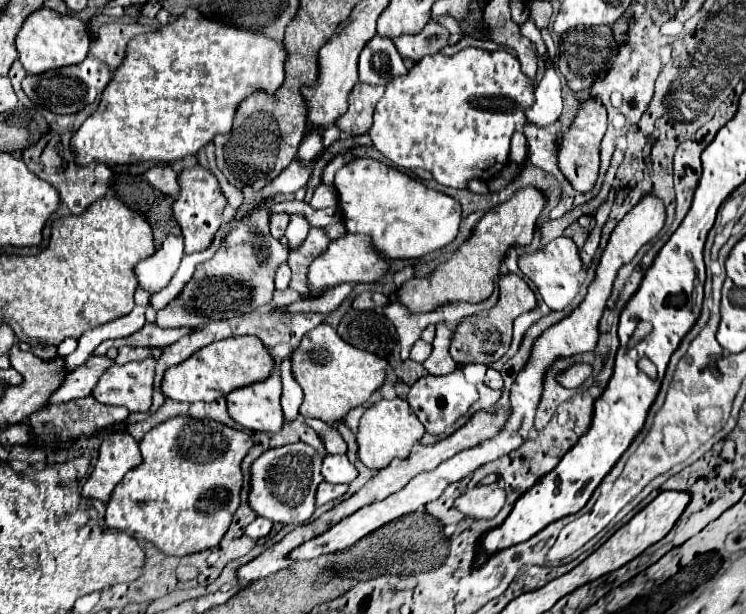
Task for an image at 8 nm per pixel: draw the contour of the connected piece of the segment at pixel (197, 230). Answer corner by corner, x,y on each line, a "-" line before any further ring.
199,164
193,166
193,168
185,168
179,174
179,186
181,186
181,190
179,190
179,196
173,202
171,210
173,210
173,216
175,216
177,224
183,230
185,254
201,252
213,242
215,232
223,224
223,210
227,206
227,200
225,200
225,196
221,192
221,186
219,186
217,178

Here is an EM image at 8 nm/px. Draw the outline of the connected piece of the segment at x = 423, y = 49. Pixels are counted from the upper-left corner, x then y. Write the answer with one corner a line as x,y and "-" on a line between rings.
429,22
419,34
415,36
399,36
399,40
393,40
399,54
403,58
411,58
419,62
427,54
437,54
441,48
449,44
449,30
443,24

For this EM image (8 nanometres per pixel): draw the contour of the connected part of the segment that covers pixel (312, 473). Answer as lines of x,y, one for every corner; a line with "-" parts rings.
303,442
273,448
259,456
251,466
251,494
249,504
257,516
281,524
303,524
315,512
315,492
323,482
321,458

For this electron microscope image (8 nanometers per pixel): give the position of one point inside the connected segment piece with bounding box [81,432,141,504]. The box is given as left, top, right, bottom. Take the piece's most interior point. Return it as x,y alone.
119,453

